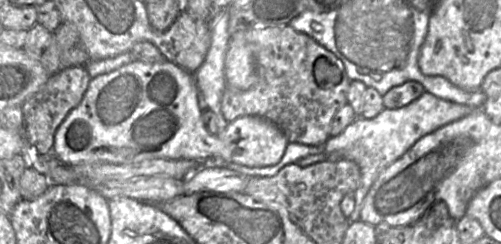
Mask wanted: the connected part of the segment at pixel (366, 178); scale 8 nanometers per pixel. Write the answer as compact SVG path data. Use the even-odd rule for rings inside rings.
M425 91L418 99L402 108L384 108L372 119L357 117L341 134L328 138L324 145L326 160L329 154L337 153L341 159L353 161L360 168L361 180L354 192L355 205L348 217L349 222L359 220L363 201L369 189L387 166L402 157L422 137L471 114L476 109L481 108L443 100Z

